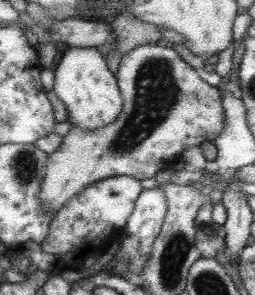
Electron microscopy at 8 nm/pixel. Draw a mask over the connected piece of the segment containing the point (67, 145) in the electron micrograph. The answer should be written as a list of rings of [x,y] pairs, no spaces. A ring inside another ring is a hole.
[[[140,44],[121,55],[116,70],[117,86],[122,97],[120,113],[110,124],[93,131],[71,126],[54,153],[48,154],[41,187],[37,199],[45,213],[56,213],[68,199],[88,185],[115,177],[128,175],[133,179],[154,179],[158,171],[173,167],[186,147],[213,142],[224,126],[224,111],[217,86],[210,86],[196,74],[196,70],[184,62],[172,48],[156,44]]]

